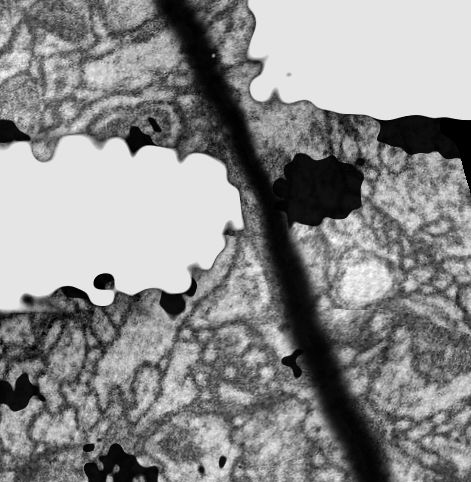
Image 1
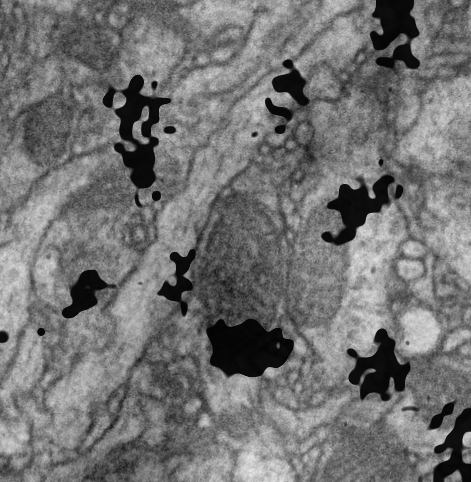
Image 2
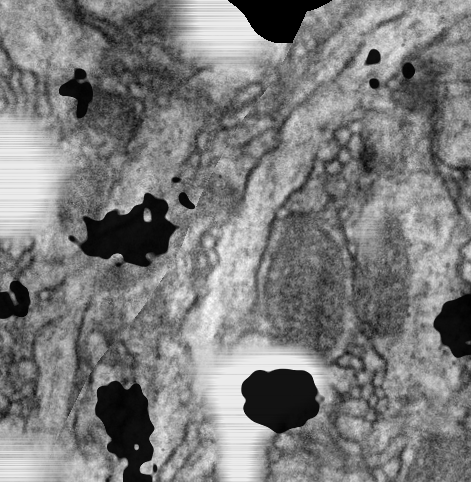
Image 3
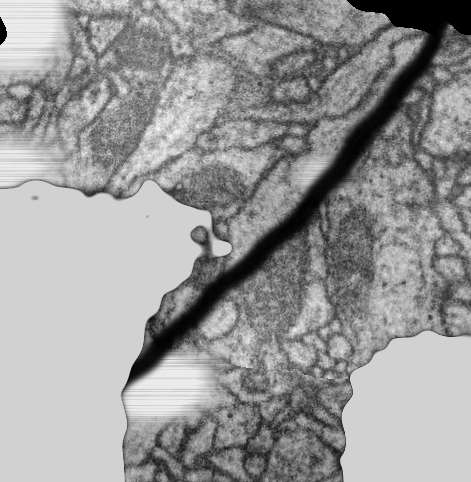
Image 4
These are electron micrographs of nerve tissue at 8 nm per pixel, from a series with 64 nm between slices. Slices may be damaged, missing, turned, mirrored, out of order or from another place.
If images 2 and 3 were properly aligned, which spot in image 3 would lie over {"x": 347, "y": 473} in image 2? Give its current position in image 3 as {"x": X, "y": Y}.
{"x": 430, "y": 480}

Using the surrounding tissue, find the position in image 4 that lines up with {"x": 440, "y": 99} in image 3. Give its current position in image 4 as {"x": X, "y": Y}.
{"x": 428, "y": 88}

